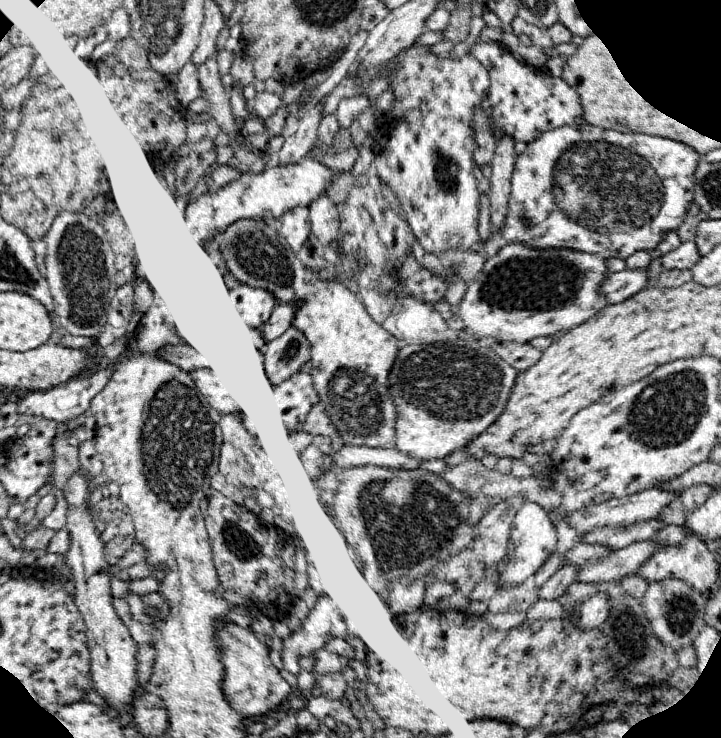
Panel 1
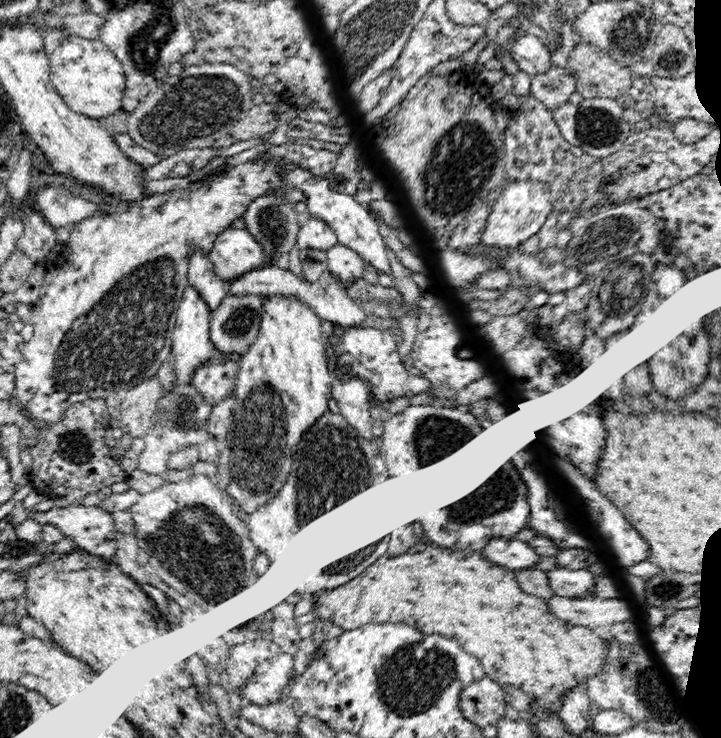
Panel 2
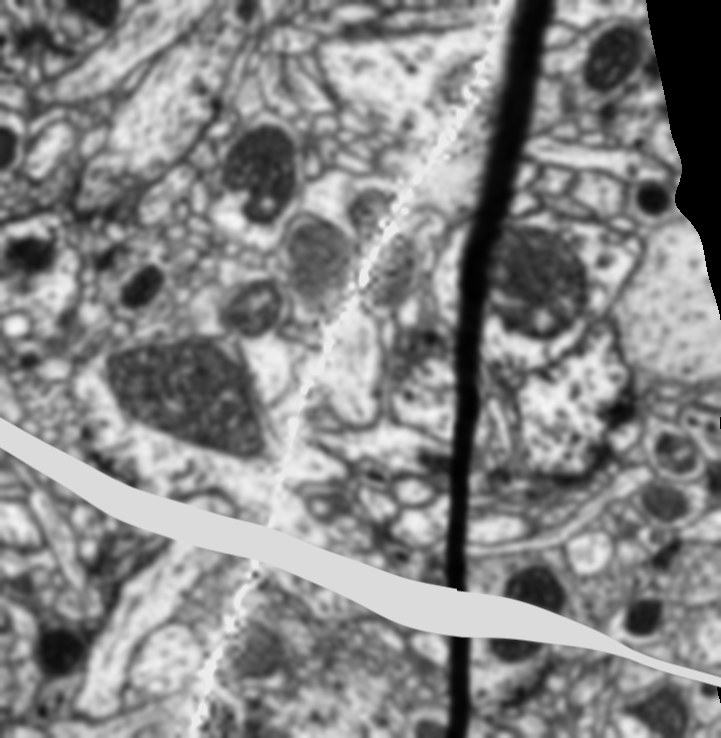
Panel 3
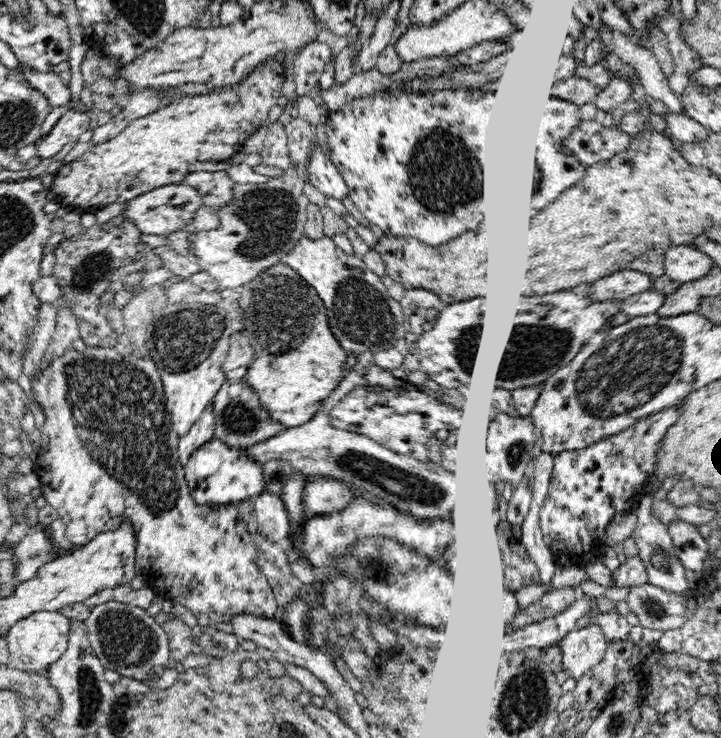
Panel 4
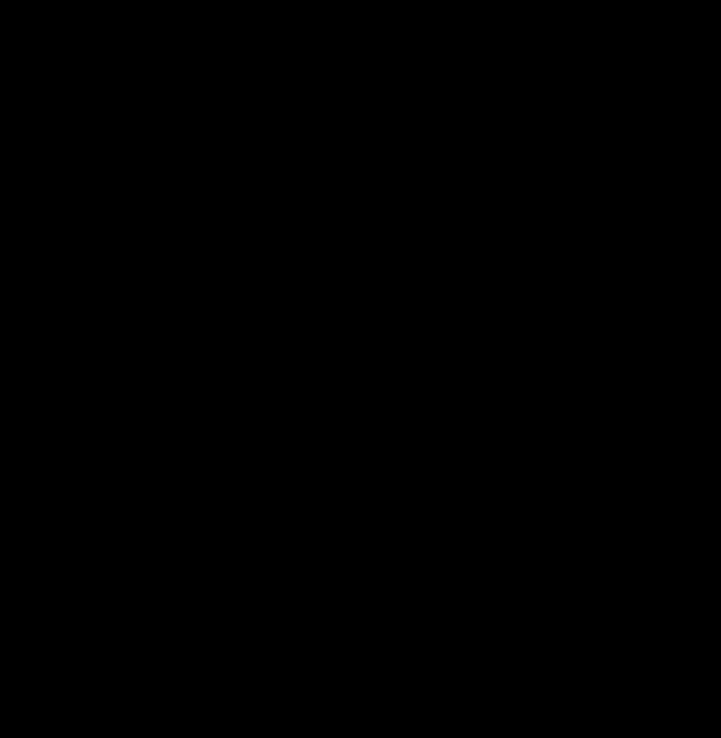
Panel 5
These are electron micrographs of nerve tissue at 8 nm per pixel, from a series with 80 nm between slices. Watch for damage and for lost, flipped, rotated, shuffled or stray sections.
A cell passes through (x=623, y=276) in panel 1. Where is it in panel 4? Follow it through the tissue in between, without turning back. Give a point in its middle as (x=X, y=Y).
(x=617, y=286)

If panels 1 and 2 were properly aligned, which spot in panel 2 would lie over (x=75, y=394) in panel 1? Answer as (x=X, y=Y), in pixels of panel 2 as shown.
(x=74, y=199)

